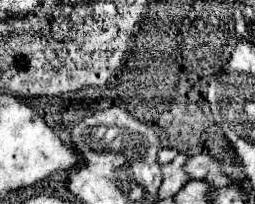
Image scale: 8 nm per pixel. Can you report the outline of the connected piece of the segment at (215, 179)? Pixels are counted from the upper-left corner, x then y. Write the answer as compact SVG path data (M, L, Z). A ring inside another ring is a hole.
M196 155L190 157L184 165L184 171L190 175L190 179L198 179L198 181L206 181L212 187L224 187L230 185L230 179L222 173L220 169L220 161L210 157L210 155Z

